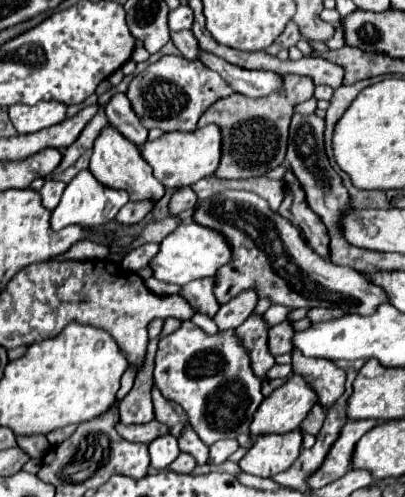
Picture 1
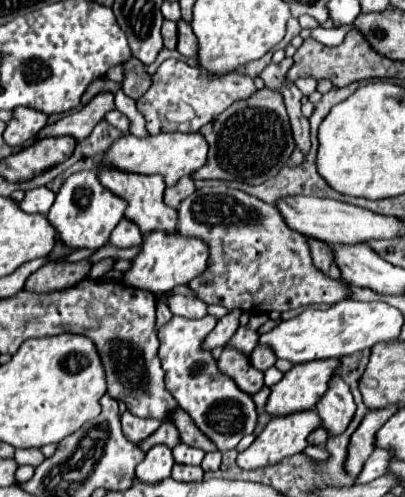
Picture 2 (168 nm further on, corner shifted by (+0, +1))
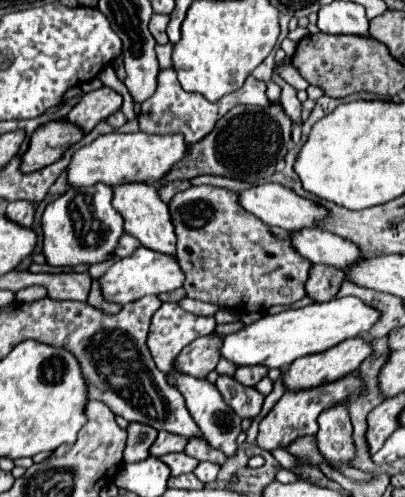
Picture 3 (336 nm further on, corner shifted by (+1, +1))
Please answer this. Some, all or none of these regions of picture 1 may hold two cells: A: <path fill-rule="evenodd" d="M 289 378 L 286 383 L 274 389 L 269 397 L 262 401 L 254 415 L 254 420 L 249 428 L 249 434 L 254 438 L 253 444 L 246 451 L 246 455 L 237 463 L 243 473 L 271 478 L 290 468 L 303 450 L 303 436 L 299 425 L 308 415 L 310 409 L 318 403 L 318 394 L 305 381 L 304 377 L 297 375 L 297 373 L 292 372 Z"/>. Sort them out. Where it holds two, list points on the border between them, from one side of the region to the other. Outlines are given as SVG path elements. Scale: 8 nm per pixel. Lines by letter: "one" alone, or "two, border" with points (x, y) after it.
A: two, border (298, 429), (294, 428), (286, 432), (269, 432), (261, 434), (254, 439)

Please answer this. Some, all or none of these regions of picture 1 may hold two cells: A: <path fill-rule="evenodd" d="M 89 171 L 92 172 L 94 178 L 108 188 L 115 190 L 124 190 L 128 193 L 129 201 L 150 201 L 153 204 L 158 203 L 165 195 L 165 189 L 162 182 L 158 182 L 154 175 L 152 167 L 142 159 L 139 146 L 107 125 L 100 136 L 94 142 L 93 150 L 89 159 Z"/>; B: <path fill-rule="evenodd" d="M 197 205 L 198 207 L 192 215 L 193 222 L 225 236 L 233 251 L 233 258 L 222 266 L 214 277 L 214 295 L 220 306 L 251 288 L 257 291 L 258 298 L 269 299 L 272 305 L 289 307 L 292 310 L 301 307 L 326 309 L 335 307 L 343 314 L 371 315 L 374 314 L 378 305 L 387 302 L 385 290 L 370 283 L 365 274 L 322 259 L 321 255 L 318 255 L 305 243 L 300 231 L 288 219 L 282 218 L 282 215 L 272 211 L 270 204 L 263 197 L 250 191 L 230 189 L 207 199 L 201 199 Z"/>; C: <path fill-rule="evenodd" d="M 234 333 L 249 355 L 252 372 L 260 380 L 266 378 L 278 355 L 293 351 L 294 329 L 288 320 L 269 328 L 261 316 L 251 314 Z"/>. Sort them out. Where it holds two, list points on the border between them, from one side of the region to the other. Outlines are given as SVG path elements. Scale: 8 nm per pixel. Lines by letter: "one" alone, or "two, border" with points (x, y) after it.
A: one
B: one
C: two, border (269, 328), (267, 345), (269, 352), (275, 357)

